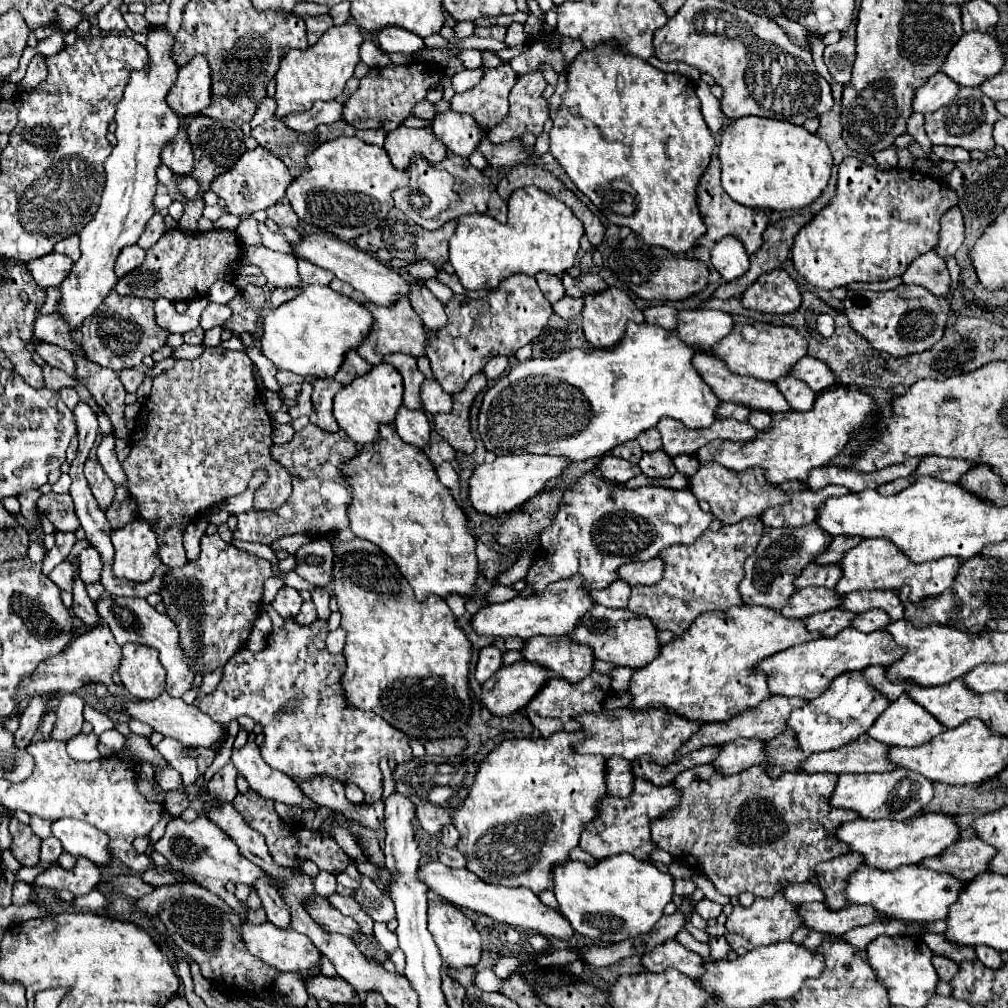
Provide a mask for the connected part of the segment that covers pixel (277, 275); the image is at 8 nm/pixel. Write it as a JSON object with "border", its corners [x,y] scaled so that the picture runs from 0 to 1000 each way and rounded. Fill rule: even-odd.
{"border":[[[247,242],[241,244],[241,262],[255,262],[261,268],[261,274],[271,286],[299,286],[295,256],[279,250],[271,250],[267,246],[255,246]]]}

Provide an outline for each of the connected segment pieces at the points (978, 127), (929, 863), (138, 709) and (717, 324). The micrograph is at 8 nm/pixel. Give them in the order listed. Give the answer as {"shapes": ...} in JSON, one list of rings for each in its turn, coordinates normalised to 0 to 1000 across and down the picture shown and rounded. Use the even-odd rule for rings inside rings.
{"shapes":[[[[953,87],[951,93],[941,101],[941,105],[936,105],[934,109],[918,115],[918,129],[926,143],[983,151],[987,147],[983,129],[989,119],[991,111],[987,109],[987,101],[983,97],[979,97],[971,87]]],[[[963,831],[963,833],[947,835],[934,849],[920,851],[916,859],[932,865],[941,865],[947,871],[961,875],[963,871],[979,865],[979,859],[985,849],[987,849],[987,841],[979,839],[973,831]]],[[[162,687],[154,694],[146,694],[146,696],[126,696],[124,706],[130,712],[148,718],[154,726],[160,726],[162,730],[178,734],[182,740],[213,742],[215,738],[221,740],[227,732],[227,722],[225,720],[217,720],[217,716],[207,712],[207,708],[201,708],[193,698],[184,698],[180,692],[170,692],[166,687]]],[[[678,308],[674,310],[672,331],[682,341],[705,345],[727,327],[725,312],[717,308]]]]}

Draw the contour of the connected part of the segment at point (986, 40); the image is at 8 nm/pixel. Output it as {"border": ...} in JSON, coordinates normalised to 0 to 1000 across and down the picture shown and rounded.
{"border":[[[957,32],[951,42],[943,48],[939,54],[936,67],[932,67],[936,73],[945,77],[951,85],[973,85],[979,77],[987,75],[995,67],[995,46],[993,42],[979,34],[979,32]]]}

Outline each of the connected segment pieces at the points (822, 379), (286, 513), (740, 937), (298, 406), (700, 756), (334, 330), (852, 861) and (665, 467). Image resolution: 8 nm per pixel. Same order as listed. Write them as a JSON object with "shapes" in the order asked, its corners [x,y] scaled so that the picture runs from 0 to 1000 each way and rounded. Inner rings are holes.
{"shapes":[[[[799,353],[793,357],[793,361],[787,365],[787,373],[801,379],[809,389],[816,389],[824,383],[828,383],[828,371],[820,367],[820,361],[813,359],[811,355]]],[[[307,421],[303,427],[291,433],[289,438],[271,442],[269,450],[287,470],[291,478],[291,490],[275,506],[255,506],[241,508],[235,512],[237,522],[231,526],[233,536],[269,540],[271,536],[285,530],[305,530],[309,534],[320,534],[324,528],[346,524],[344,504],[348,502],[348,484],[338,460],[354,450],[352,438],[344,435],[340,427],[328,431]]],[[[771,885],[767,891],[749,891],[749,895],[743,901],[731,897],[719,915],[719,931],[725,937],[725,940],[737,938],[739,942],[743,942],[743,937],[759,938],[765,935],[783,933],[785,927],[795,919],[797,919],[797,911],[793,907],[793,899],[781,895],[777,891],[777,885]]],[[[301,379],[301,381],[299,381],[299,389],[297,389],[295,395],[293,395],[293,403],[287,405],[289,415],[307,413],[307,411],[311,409],[311,403],[309,403],[309,387],[311,387],[311,383],[309,383],[307,379]]],[[[701,740],[701,742],[697,742],[697,744],[686,746],[686,748],[684,748],[684,754],[686,754],[688,760],[703,758],[703,756],[707,756],[707,754],[713,750],[713,742],[715,742],[715,740]]],[[[305,284],[295,296],[263,312],[259,349],[271,357],[275,365],[301,375],[330,375],[336,363],[340,363],[344,347],[354,347],[364,331],[368,331],[370,319],[370,312],[366,312],[362,302],[326,284]]],[[[836,847],[830,849],[826,853],[814,855],[811,859],[811,871],[813,871],[813,879],[818,885],[818,897],[824,903],[834,903],[838,899],[842,899],[840,891],[836,891],[836,883],[840,883],[840,871],[856,857],[856,849],[854,847]]],[[[658,446],[638,450],[638,454],[634,456],[634,464],[638,466],[640,472],[648,472],[648,474],[664,474],[672,468],[666,452],[662,452]]]]}

